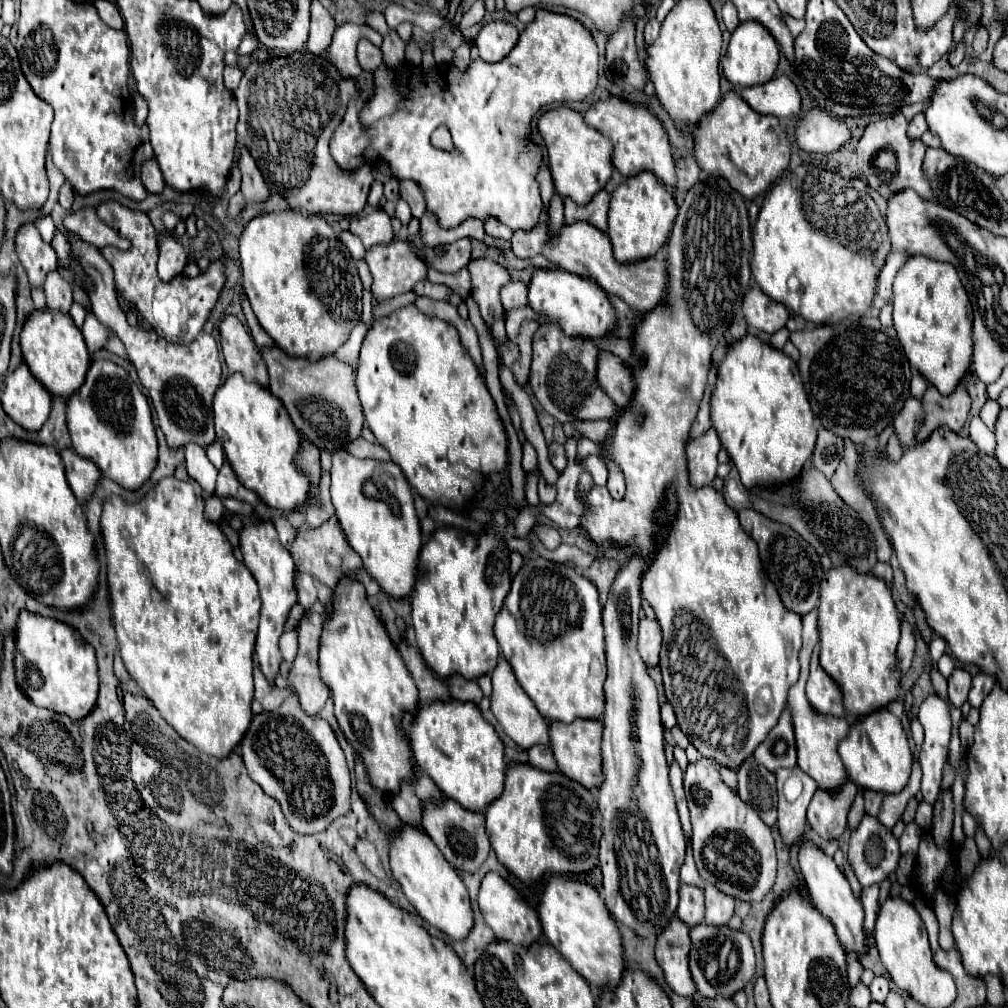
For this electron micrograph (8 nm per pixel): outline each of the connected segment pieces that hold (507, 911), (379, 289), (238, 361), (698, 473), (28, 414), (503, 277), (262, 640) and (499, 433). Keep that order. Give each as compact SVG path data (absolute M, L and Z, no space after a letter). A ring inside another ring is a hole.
M486 873L486 877L482 879L478 905L480 905L480 911L486 919L486 923L494 929L498 939L504 939L504 941L510 941L510 943L516 943L522 947L530 947L532 943L542 939L542 925L540 925L538 911L528 907L520 899L518 891L508 881L504 881L498 873Z
M398 239L370 247L366 251L366 263L374 277L372 295L378 301L408 293L414 283L426 279L426 263Z
M228 315L220 323L220 345L230 373L242 373L246 381L254 381L268 389L268 371L262 353L238 317Z
M714 429L706 435L688 441L686 445L686 465L688 465L688 481L692 487L700 489L714 481L716 477L716 455L720 451L720 439Z
M22 363L14 373L6 375L6 379L4 379L2 405L4 405L6 415L8 415L14 423L18 423L22 429L26 429L26 431L40 431L42 425L44 425L46 419L48 419L52 399L50 399L50 393L34 379L34 375L30 373L28 365Z
M474 259L468 263L472 282L472 295L480 309L482 319L492 325L496 317L504 317L502 303L498 301L498 291L502 283L508 283L512 277L508 271L490 261L490 259Z
M262 523L258 527L244 527L240 531L240 551L242 551L242 561L254 575L260 597L262 597L262 611L260 611L260 627L258 627L258 637L256 637L256 657L260 671L268 679L268 683L274 683L276 675L280 673L280 663L282 663L282 653L278 647L278 639L284 633L284 623L288 619L288 613L292 605L298 601L296 595L296 567L292 555L278 543L274 527L268 523Z
M414 305L400 307L376 321L362 341L356 385L364 417L376 441L388 449L392 461L398 463L416 493L432 505L464 511L476 499L490 473L506 471L508 435L504 423L478 367L450 323L430 317Z

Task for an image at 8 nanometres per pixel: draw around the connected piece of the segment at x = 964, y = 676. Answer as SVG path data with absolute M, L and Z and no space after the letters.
M954 669L954 673L948 679L948 699L954 707L962 707L962 703L968 699L972 677L964 669Z

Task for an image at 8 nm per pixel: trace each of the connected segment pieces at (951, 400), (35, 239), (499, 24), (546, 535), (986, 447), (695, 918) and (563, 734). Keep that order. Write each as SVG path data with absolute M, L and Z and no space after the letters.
M964 379L952 395L940 395L936 387L928 387L928 391L922 399L926 419L924 419L922 427L918 429L916 443L926 441L930 437L930 433L934 429L938 429L940 425L946 425L954 433L960 433L960 429L964 427L964 423L968 419L968 411L970 411L970 397L966 393L966 381L968 379Z
M34 223L20 227L20 231L16 235L16 253L20 257L22 267L28 273L32 287L42 287L44 277L50 271L58 269L56 251L52 249L50 243L42 241Z
M490 21L474 37L474 45L480 51L480 57L488 63L496 63L512 51L518 41L518 31L510 21Z
M540 525L540 527L534 527L532 531L540 537L540 541L542 541L548 549L556 549L556 547L560 545L560 535L558 535L558 531L556 531L554 527Z
M972 417L970 421L970 439L976 443L976 447L980 447L982 453L992 455L994 453L994 433L982 423L980 417Z
M680 885L680 903L676 915L688 925L700 925L704 921L704 891L694 885Z
M574 719L572 723L550 723L550 737L552 737L552 751L558 759L560 771L582 783L586 789L600 787L604 781L602 775L602 721L590 721L590 719Z

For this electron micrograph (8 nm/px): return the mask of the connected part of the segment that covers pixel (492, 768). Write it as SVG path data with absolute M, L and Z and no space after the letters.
M430 703L418 713L404 717L404 727L418 767L438 785L444 797L454 799L468 811L484 811L504 791L504 745L496 729L484 721L474 703Z

